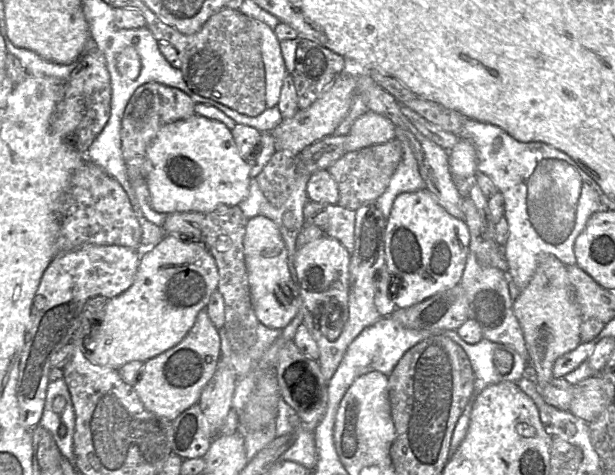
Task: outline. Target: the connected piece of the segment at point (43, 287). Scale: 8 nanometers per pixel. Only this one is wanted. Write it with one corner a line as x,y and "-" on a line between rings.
85,245
81,248
56,255
45,269
36,291
31,307
29,331
26,335
17,380
16,395
19,407
19,421
21,425
32,430
39,425
49,384
51,358
72,339
78,327
78,319
85,302
95,296
111,299
126,291
134,282
140,261
140,252
119,245

